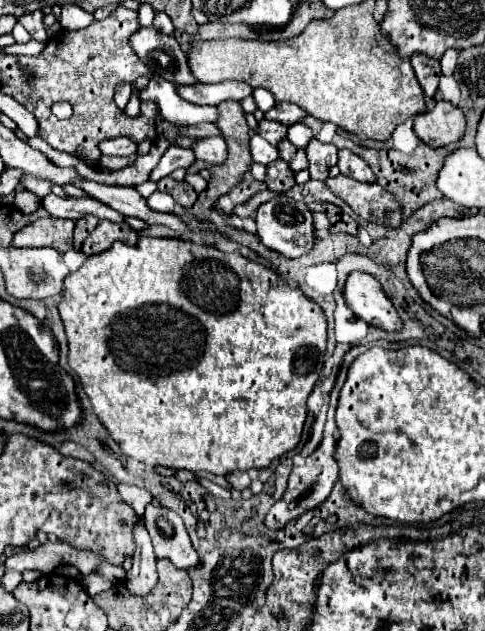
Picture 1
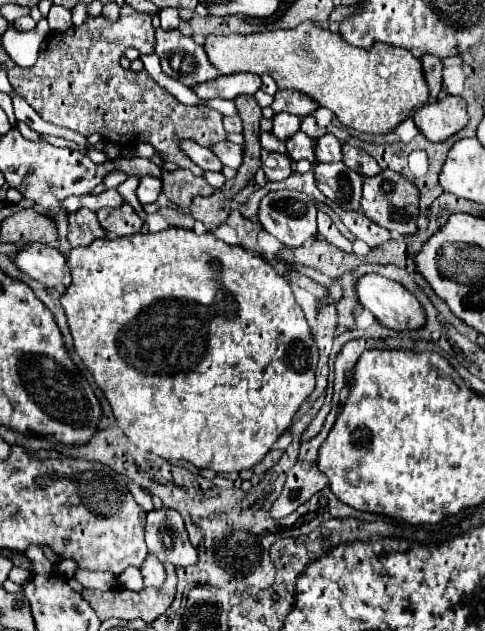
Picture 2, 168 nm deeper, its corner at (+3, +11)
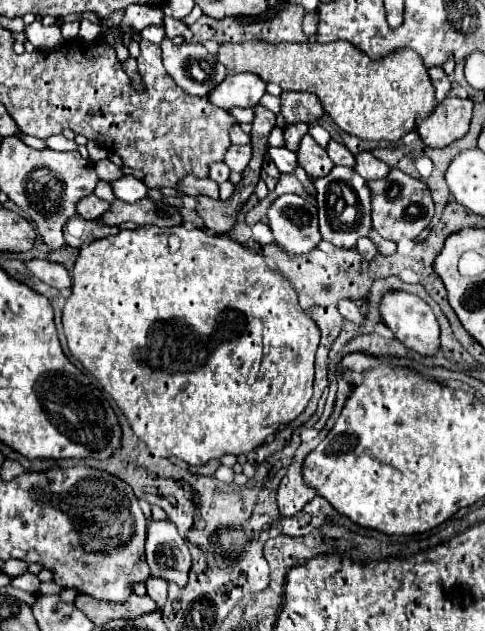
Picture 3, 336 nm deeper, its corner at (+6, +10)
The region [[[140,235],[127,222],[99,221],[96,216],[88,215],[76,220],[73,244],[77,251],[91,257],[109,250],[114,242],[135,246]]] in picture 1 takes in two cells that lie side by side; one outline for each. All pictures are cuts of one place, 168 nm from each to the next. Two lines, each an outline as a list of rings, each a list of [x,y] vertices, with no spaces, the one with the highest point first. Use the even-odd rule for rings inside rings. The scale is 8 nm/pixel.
[[[88,215],[80,220],[76,220],[76,226],[73,233],[73,244],[77,251],[81,251],[81,247],[84,244],[84,240],[87,236],[97,228],[99,224],[98,218],[96,216]]]
[[[109,220],[100,221],[97,228],[87,236],[81,251],[85,256],[91,257],[93,254],[100,254],[109,250],[114,242],[122,242],[129,246],[137,244],[140,233],[133,230],[127,222],[110,222]]]

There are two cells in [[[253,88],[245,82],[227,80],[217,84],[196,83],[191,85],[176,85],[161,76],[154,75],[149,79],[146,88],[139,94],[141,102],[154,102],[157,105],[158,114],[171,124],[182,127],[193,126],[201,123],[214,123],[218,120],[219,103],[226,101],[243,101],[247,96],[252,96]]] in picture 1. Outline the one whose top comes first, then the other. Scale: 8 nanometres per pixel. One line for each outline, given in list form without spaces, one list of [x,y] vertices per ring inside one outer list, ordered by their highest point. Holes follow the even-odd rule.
[[[154,75],[149,79],[148,85],[140,93],[141,102],[154,102],[161,118],[179,129],[218,120],[217,106],[197,105],[183,100],[177,94],[176,84],[161,76]]]
[[[227,80],[217,84],[176,85],[176,91],[192,104],[217,106],[226,101],[243,101],[252,96],[253,88],[245,82]]]

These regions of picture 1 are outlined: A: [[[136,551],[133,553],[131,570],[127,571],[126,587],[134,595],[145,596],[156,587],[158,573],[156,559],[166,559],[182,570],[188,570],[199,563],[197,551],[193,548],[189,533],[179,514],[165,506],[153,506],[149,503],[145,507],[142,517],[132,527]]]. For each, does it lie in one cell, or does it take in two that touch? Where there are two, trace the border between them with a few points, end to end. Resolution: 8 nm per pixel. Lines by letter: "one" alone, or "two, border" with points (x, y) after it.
A: two, border (142, 517), (143, 525), (148, 532), (156, 558)

